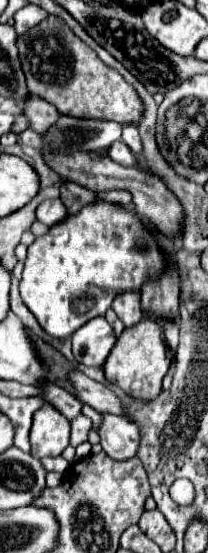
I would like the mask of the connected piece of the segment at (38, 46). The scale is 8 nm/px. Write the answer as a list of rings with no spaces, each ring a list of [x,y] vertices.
[[[47,16],[39,26],[17,36],[17,48],[29,92],[49,100],[61,114],[115,120],[119,124],[135,124],[139,120],[143,104],[135,88],[127,84],[117,70],[103,64],[99,56],[59,20],[59,16]]]

